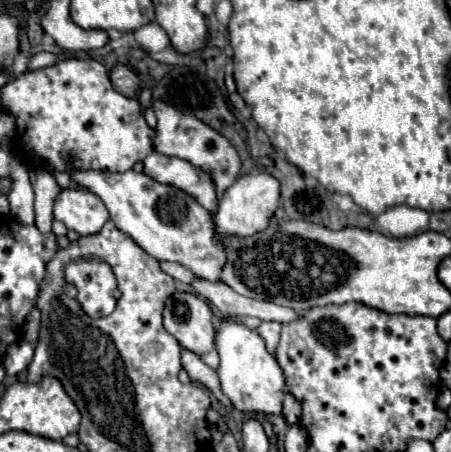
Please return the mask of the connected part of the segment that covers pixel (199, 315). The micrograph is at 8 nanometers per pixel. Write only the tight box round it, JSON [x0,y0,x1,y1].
[164,292,214,356]

